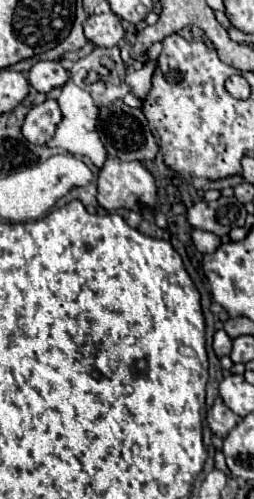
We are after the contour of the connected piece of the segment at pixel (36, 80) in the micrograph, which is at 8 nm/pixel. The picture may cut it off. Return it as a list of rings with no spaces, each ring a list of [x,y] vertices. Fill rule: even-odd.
[[[38,61],[28,71],[28,83],[40,93],[48,93],[54,87],[62,87],[68,79],[68,71],[58,61]]]

